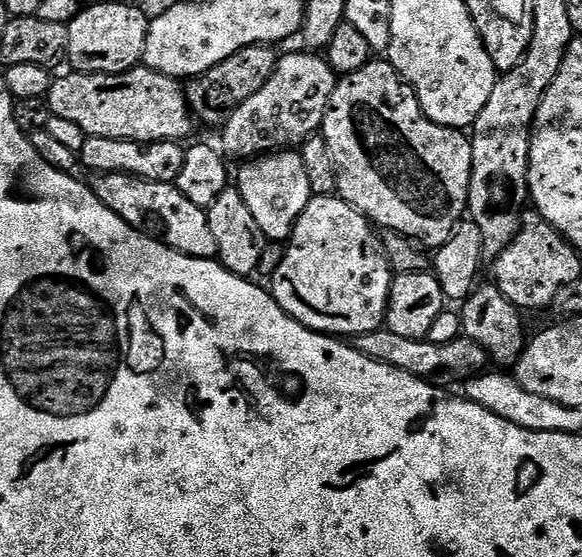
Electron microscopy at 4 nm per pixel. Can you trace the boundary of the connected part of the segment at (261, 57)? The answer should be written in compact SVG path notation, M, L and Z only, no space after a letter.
M252 45L243 51L235 51L231 59L223 59L223 63L211 67L211 71L203 71L203 75L192 78L185 85L185 97L189 100L194 118L209 125L224 126L230 115L247 103L247 99L251 99L251 95L255 95L267 79L271 79L278 56L278 50L272 45Z

